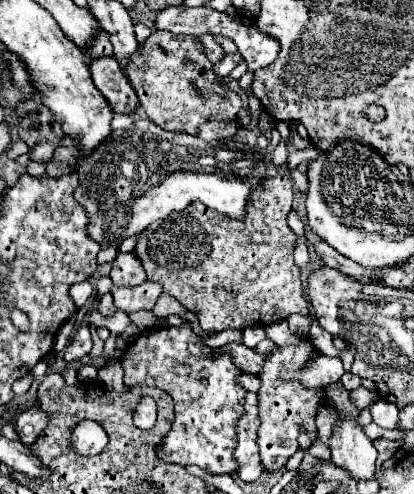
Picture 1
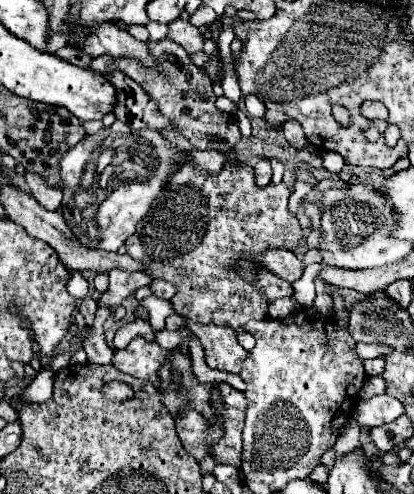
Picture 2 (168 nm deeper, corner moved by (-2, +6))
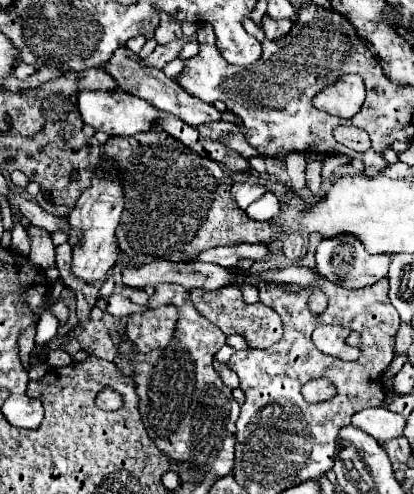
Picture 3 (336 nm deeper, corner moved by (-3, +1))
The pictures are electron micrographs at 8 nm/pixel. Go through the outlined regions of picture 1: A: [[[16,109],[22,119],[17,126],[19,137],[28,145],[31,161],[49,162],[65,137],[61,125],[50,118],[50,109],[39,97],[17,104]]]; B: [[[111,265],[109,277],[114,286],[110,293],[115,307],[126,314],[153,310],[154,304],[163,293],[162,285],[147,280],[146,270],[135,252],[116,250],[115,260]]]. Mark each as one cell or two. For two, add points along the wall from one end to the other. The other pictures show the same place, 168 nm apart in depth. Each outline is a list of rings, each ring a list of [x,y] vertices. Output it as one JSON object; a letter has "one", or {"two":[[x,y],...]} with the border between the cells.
{"A":"one","B":{"two":[[147,281],[137,285],[114,285]]}}

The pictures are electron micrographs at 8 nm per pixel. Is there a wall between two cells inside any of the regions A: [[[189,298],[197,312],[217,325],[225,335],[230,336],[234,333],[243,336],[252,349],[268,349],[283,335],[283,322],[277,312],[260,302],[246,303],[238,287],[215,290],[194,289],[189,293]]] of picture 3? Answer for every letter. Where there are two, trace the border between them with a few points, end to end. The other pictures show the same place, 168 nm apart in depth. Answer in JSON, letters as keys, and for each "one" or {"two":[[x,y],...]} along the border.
{"A":"one"}

